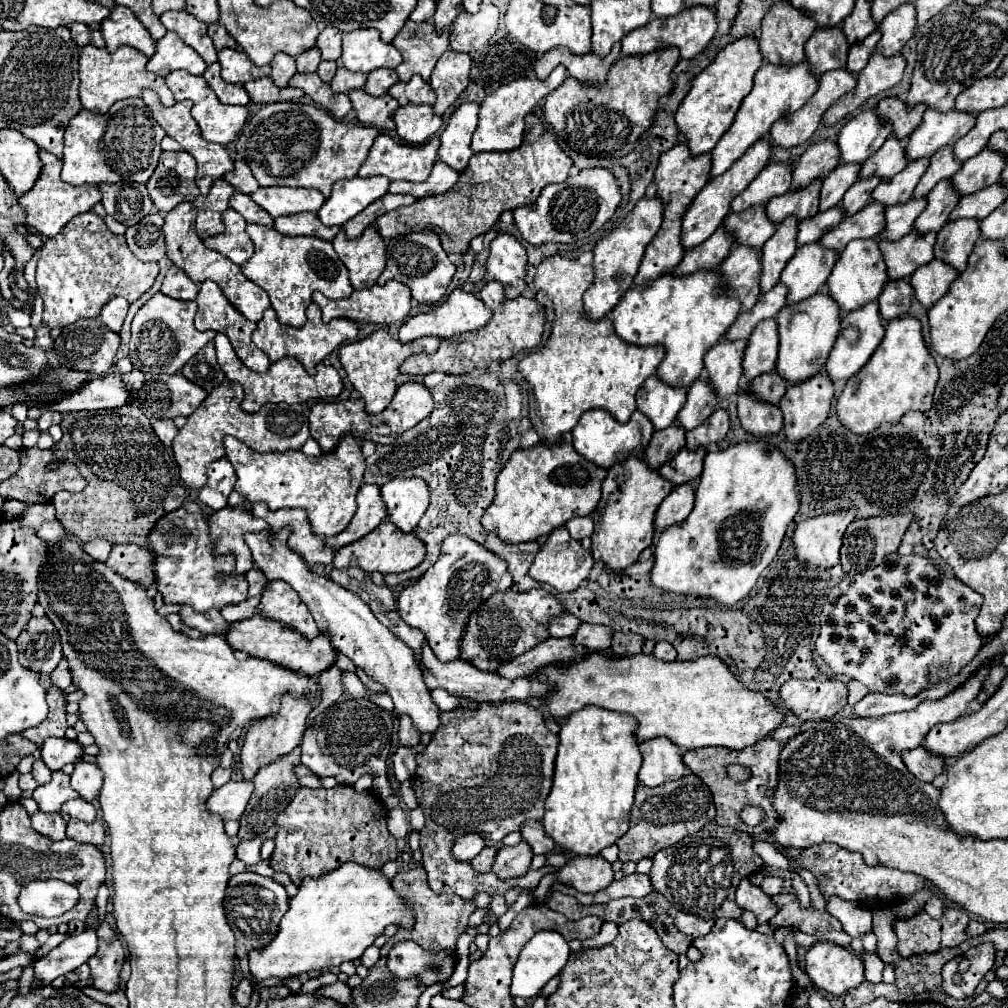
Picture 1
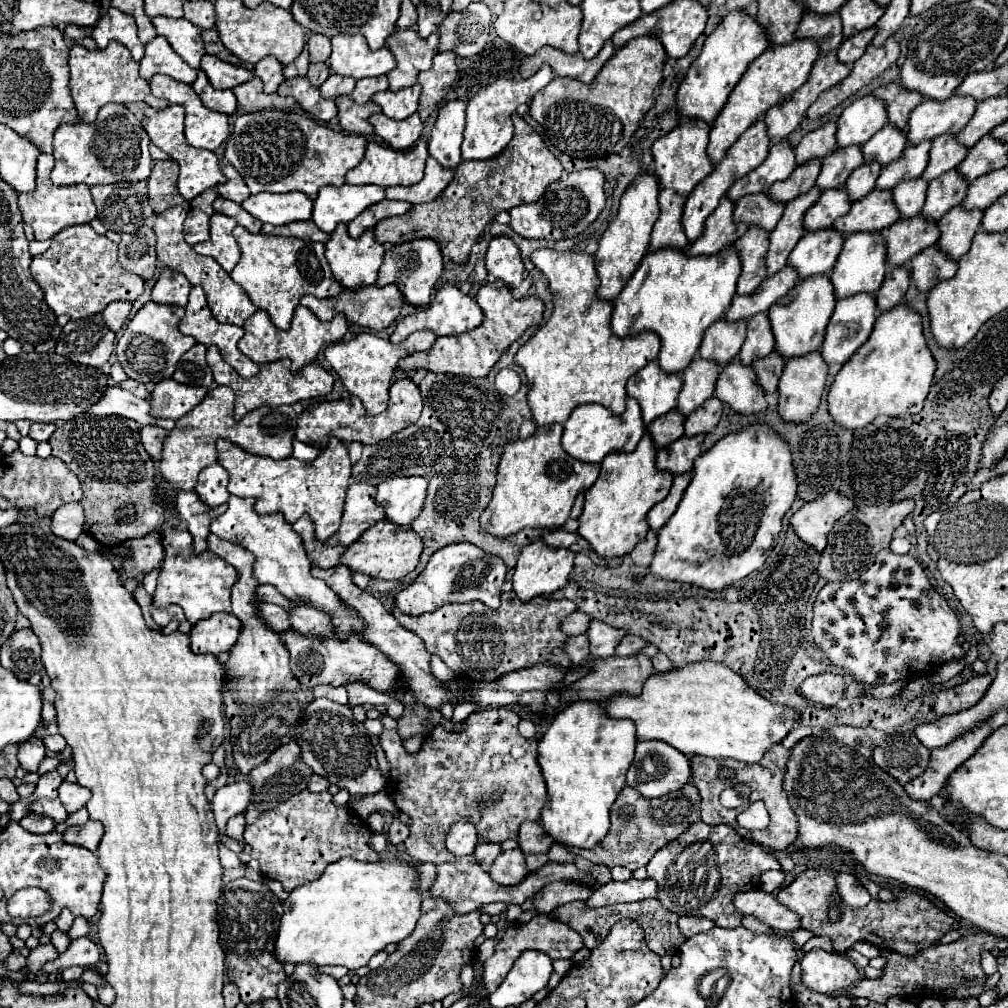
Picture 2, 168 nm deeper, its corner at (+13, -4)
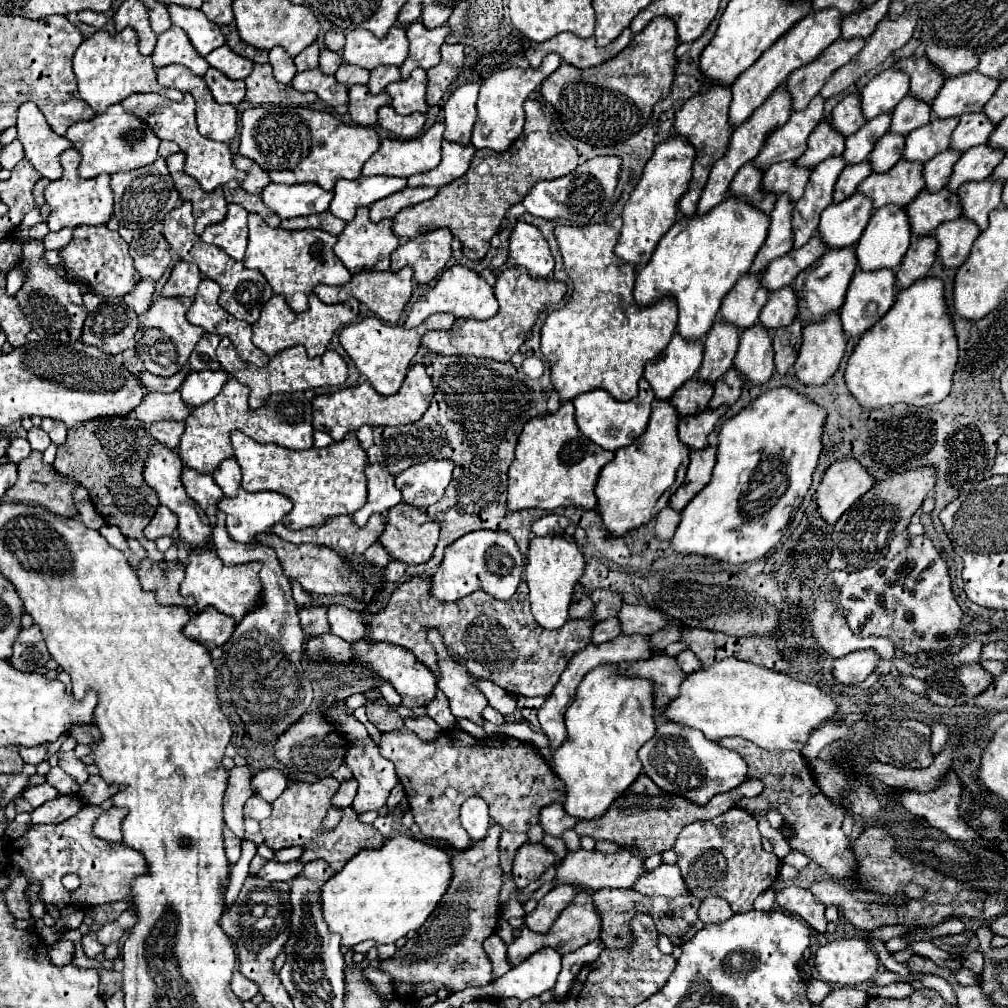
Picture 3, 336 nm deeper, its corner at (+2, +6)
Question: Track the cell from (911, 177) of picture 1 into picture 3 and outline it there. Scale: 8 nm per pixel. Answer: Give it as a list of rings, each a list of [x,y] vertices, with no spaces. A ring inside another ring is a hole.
[[[959,118],[953,120],[931,120],[923,128],[913,130],[907,136],[905,150],[903,150],[903,160],[909,162],[929,162],[933,156],[939,152],[945,152],[949,148],[951,132],[955,130]]]

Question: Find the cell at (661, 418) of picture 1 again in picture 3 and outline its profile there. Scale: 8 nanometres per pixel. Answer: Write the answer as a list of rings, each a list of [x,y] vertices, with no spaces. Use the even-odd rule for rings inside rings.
[[[679,334],[671,338],[657,360],[647,362],[643,378],[651,384],[657,400],[669,400],[685,380],[691,380],[703,358],[701,342],[685,342]]]

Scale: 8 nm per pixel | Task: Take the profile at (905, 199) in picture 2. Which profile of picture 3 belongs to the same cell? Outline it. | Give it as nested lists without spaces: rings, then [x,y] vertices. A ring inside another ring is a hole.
[[[941,152],[937,154],[933,160],[929,160],[929,164],[923,166],[923,180],[925,180],[925,190],[927,192],[937,192],[943,190],[947,186],[947,180],[953,172],[955,162],[959,160],[961,152]]]

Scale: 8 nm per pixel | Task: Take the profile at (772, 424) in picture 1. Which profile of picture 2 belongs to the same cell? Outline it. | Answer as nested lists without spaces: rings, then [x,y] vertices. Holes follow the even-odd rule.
[[[742,362],[726,364],[716,382],[716,396],[742,414],[760,414],[768,408],[754,368]]]

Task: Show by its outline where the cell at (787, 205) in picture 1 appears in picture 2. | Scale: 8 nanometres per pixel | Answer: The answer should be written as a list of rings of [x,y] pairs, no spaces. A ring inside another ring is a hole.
[[[810,160],[806,164],[800,164],[794,168],[790,178],[776,182],[776,186],[768,190],[768,196],[780,202],[790,202],[792,198],[808,192],[816,184],[818,172],[820,172],[820,160]]]

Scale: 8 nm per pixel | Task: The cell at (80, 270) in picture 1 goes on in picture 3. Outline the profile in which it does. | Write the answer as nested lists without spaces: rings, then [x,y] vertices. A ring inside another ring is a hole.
[[[77,226],[73,230],[71,242],[59,250],[59,258],[65,272],[73,280],[83,280],[89,290],[101,300],[125,296],[139,284],[139,276],[133,268],[133,258],[129,256],[127,242],[119,236],[119,232],[113,232],[107,226]]]

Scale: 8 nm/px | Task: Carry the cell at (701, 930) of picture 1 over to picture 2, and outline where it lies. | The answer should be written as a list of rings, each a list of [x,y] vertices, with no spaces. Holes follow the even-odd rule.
[[[682,916],[678,920],[678,926],[680,926],[680,930],[682,930],[682,934],[686,938],[692,938],[692,936],[696,936],[700,932],[712,930],[716,924],[714,924],[714,920],[704,918],[704,916]]]

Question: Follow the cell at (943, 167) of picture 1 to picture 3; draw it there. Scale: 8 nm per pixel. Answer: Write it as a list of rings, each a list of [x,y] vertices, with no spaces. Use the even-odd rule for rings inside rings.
[[[983,112],[965,114],[959,118],[959,124],[953,130],[949,148],[955,152],[965,152],[973,146],[981,146],[989,140],[993,130],[995,130],[995,124],[991,124],[987,116],[983,116]]]

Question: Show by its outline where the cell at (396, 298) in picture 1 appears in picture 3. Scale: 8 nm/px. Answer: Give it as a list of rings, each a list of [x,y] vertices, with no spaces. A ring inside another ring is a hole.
[[[405,266],[403,270],[399,272],[391,272],[391,270],[385,270],[385,272],[359,272],[359,274],[353,274],[351,282],[343,284],[343,286],[317,286],[313,292],[325,302],[325,304],[339,304],[339,302],[345,302],[349,298],[357,298],[361,304],[365,304],[377,318],[385,320],[385,322],[397,322],[411,298],[411,292],[413,292],[413,282],[411,282],[411,276],[413,276],[413,270],[409,266]]]

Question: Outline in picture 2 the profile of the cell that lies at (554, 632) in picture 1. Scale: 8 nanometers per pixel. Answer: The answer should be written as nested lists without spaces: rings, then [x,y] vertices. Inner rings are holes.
[[[574,612],[566,618],[566,622],[562,622],[562,630],[566,630],[566,634],[586,634],[588,624],[590,624],[590,616],[584,612]]]

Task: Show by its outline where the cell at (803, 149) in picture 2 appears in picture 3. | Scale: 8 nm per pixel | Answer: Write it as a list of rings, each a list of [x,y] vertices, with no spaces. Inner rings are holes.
[[[847,96],[847,98],[843,98],[835,106],[829,122],[845,138],[851,136],[853,132],[857,132],[865,124],[865,118],[863,118],[861,106],[859,106],[859,96]]]

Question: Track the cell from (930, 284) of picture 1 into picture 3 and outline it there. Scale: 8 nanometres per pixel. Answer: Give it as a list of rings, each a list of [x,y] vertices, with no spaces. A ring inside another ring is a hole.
[[[953,220],[937,228],[937,258],[945,268],[959,268],[971,254],[973,242],[979,236],[979,228],[965,220]]]

